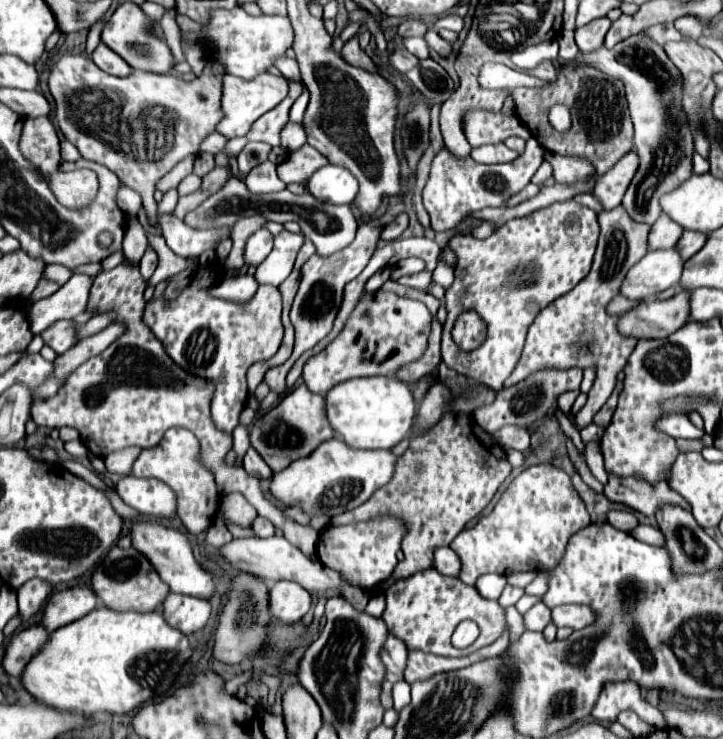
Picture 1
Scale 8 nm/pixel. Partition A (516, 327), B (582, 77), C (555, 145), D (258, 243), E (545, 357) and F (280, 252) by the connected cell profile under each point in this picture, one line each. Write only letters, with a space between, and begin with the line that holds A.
A
B C
D
E
F

